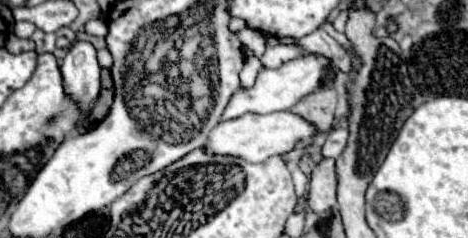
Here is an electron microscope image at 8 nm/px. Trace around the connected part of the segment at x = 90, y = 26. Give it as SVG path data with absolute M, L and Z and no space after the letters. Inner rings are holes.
M87 21L85 25L85 31L89 35L95 35L95 37L105 37L107 35L107 23L105 21Z

